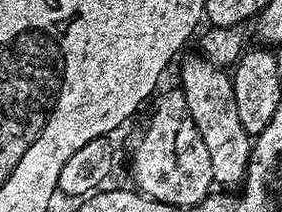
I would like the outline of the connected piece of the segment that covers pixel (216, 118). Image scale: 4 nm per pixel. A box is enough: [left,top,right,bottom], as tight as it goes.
[180,53,252,189]

